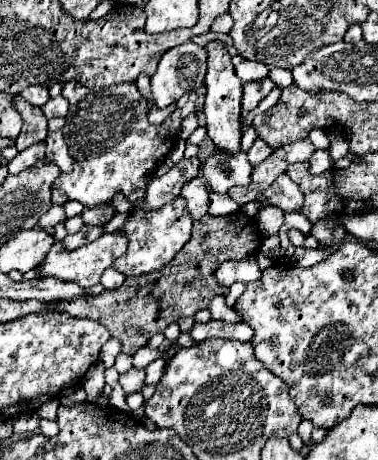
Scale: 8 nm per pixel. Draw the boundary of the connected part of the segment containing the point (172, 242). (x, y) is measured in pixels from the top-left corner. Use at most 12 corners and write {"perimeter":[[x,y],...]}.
{"perimeter":[[178,196],[158,212],[128,214],[118,232],[124,276],[166,266],[190,240],[192,218]]}

